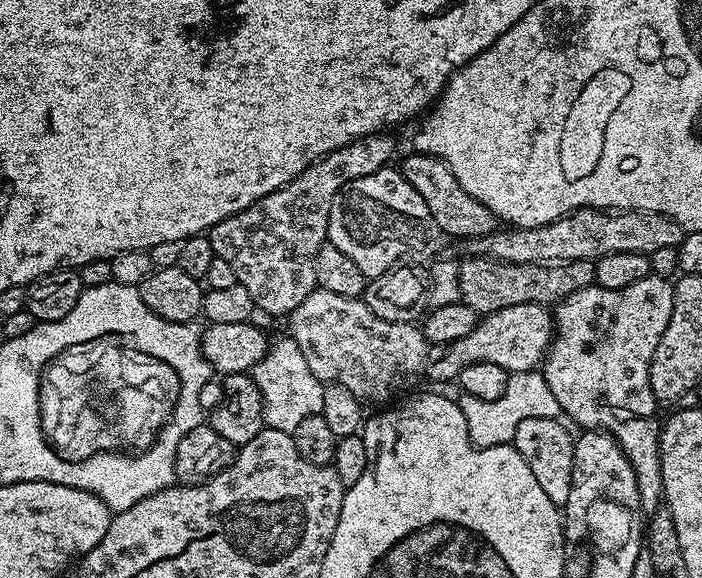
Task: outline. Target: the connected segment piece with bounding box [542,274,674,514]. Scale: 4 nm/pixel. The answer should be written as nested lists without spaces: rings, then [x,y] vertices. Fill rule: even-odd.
[[[653,274],[634,282],[634,286],[622,286],[618,290],[602,288],[593,282],[589,288],[578,290],[554,308],[554,335],[548,345],[548,355],[544,357],[542,371],[546,386],[558,398],[561,413],[569,416],[584,430],[606,432],[613,436],[618,446],[626,454],[638,482],[638,498],[641,513],[651,514],[664,504],[662,486],[662,466],[660,465],[661,421],[656,421],[658,401],[654,390],[650,390],[650,362],[674,310],[674,287],[671,279]]]

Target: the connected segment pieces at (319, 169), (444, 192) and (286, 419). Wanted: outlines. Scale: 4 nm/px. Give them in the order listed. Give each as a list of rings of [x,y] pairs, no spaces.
[[[388,134],[363,136],[361,140],[350,142],[346,147],[334,150],[329,156],[315,160],[302,174],[298,174],[286,187],[266,194],[258,202],[254,202],[246,210],[218,222],[207,233],[212,248],[218,256],[226,258],[234,269],[237,284],[250,290],[250,298],[257,309],[269,312],[272,316],[287,317],[317,287],[314,274],[314,258],[318,250],[326,242],[328,234],[328,215],[333,198],[338,190],[352,180],[362,178],[366,174],[374,174],[389,163],[396,144]]]
[[[413,151],[411,155],[398,164],[398,171],[404,175],[406,182],[410,182],[410,186],[414,186],[414,190],[418,190],[418,194],[422,194],[422,202],[430,206],[430,214],[434,214],[434,222],[438,222],[445,237],[460,236],[459,238],[465,241],[497,231],[498,221],[495,214],[486,206],[482,206],[478,198],[466,194],[454,174],[438,157],[418,151]]]
[[[284,334],[281,340],[273,339],[268,352],[255,364],[250,375],[262,394],[267,427],[292,433],[298,422],[320,415],[324,384],[317,376],[310,374],[310,366],[306,366],[306,358],[292,341],[291,335]]]

